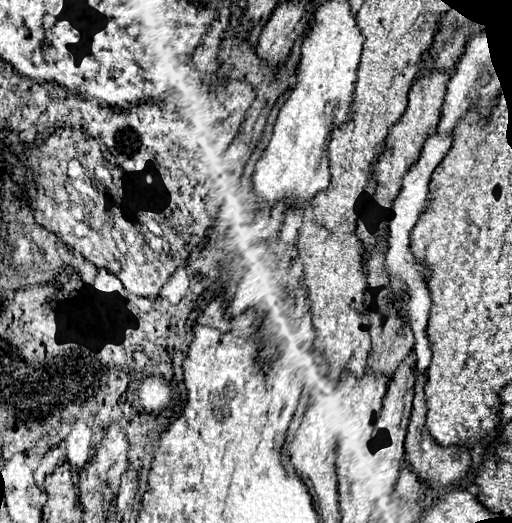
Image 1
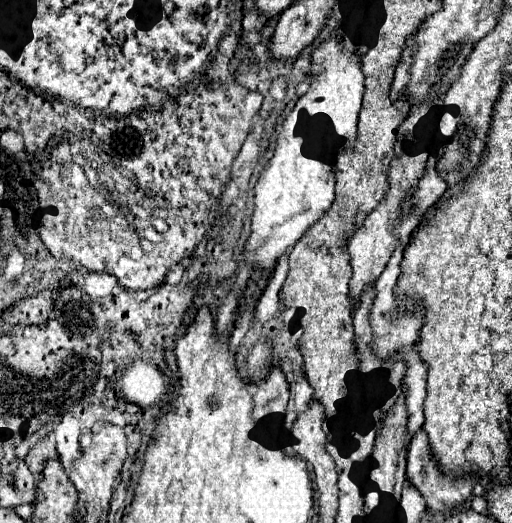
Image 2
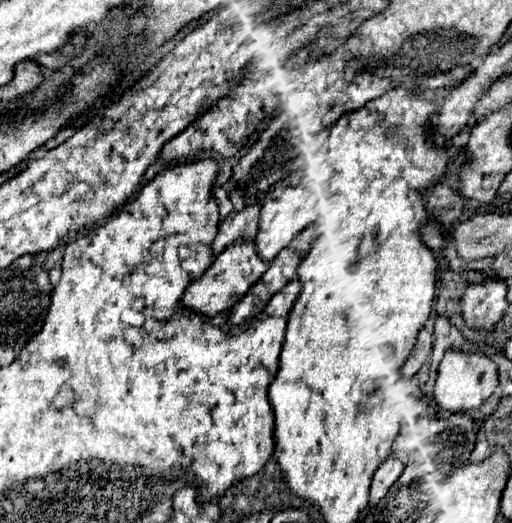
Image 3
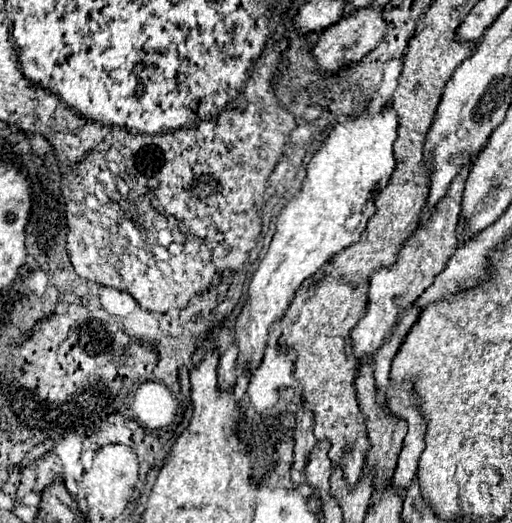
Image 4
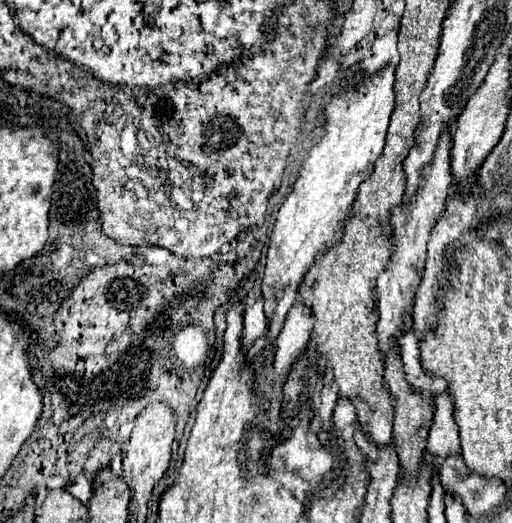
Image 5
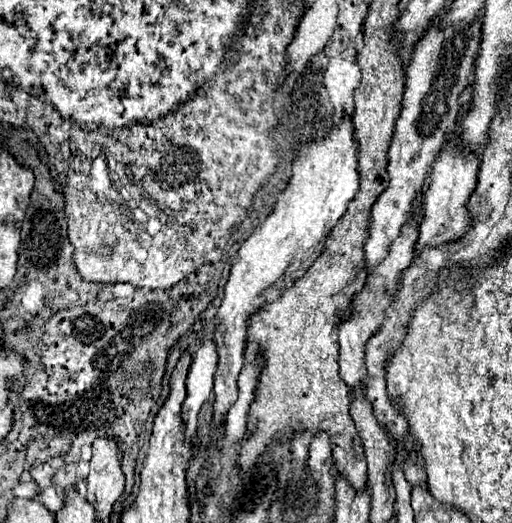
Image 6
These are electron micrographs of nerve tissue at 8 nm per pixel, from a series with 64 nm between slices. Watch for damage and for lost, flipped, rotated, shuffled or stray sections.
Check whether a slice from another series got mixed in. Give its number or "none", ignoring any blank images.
3

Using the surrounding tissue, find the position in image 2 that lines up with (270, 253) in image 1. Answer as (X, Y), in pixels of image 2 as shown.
(271, 267)

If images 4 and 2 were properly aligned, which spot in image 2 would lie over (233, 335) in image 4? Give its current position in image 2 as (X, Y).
(224, 311)

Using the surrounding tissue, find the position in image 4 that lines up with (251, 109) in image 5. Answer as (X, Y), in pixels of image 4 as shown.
(235, 166)

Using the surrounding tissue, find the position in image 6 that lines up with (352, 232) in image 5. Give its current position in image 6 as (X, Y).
(315, 269)

